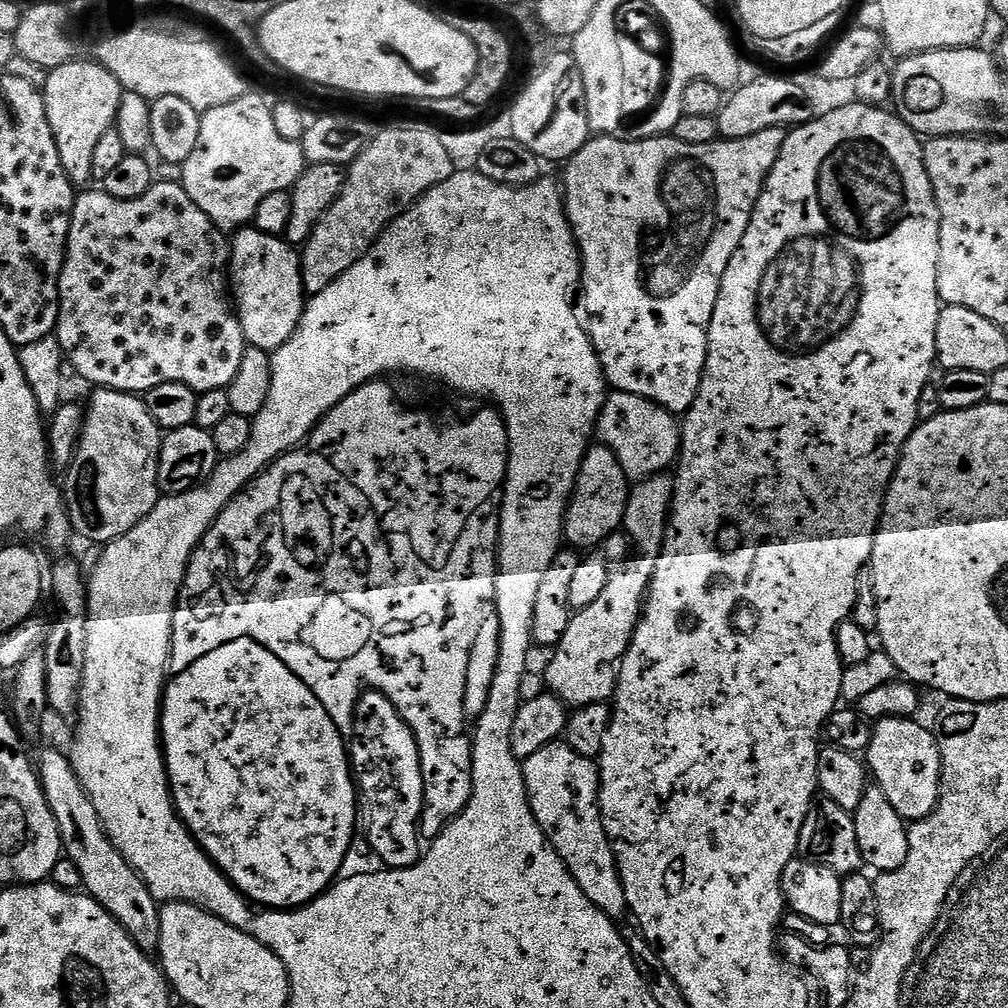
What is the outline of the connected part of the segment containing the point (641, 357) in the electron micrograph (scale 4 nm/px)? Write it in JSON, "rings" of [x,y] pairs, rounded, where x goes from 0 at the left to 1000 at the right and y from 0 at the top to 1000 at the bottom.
{"rings":[[[765,127],[752,133],[744,133],[744,137],[712,137],[700,145],[685,145],[685,141],[672,139],[666,133],[646,135],[640,139],[614,139],[608,135],[591,135],[584,138],[583,142],[577,145],[577,149],[573,149],[567,154],[567,158],[563,160],[560,183],[558,179],[558,193],[560,209],[563,211],[563,223],[567,226],[567,233],[571,235],[572,245],[575,246],[573,316],[589,343],[600,378],[610,388],[633,391],[668,411],[682,409],[688,399],[702,354],[702,324],[706,318],[708,304],[712,300],[716,272],[720,272],[720,264],[724,264],[724,256],[728,256],[740,232],[740,224],[744,224],[746,210],[750,207],[758,182],[761,181],[766,166],[770,164],[770,158],[774,156],[779,134],[779,128]]]}

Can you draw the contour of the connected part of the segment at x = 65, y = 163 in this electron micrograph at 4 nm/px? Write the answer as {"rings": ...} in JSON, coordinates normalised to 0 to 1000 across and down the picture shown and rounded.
{"rings":[[[72,58],[63,64],[49,70],[46,77],[46,85],[43,87],[44,104],[46,105],[46,117],[50,121],[50,129],[54,133],[54,141],[58,145],[58,157],[62,157],[62,169],[65,169],[65,177],[73,185],[88,182],[91,179],[91,158],[93,149],[101,133],[109,129],[115,122],[117,105],[121,88],[117,77],[105,67],[104,64],[96,63],[94,59],[79,60]]]}

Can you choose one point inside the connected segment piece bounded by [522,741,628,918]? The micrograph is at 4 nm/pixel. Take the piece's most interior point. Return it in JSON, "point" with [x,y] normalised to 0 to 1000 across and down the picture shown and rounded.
{"point":[559,780]}

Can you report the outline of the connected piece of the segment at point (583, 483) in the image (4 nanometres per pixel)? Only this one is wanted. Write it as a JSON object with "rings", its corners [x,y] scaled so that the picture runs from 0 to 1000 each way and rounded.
{"rings":[[[588,439],[579,449],[571,471],[571,480],[563,493],[563,504],[560,508],[559,535],[563,539],[564,536],[568,545],[587,546],[598,540],[603,532],[612,531],[619,519],[624,487],[623,472],[617,462],[613,462],[609,450],[600,440]]]}

